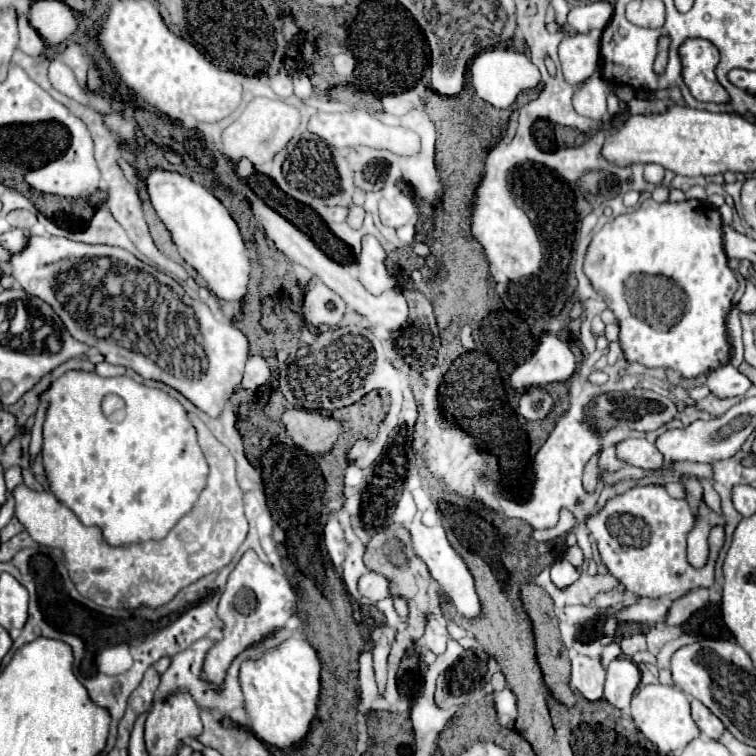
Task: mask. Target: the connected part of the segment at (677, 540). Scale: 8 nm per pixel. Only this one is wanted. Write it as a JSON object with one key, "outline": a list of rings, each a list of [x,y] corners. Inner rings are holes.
{"outline":[[[657,484],[629,488],[627,492],[609,500],[601,512],[593,514],[587,520],[587,528],[597,542],[603,564],[619,580],[619,584],[623,584],[625,590],[633,592],[639,598],[661,598],[667,602],[675,602],[699,586],[711,588],[715,582],[715,563],[725,541],[724,528],[714,526],[711,529],[708,538],[710,547],[708,561],[703,568],[693,568],[687,562],[687,534],[693,530],[693,526],[695,526],[695,514],[691,510],[689,502],[671,498],[667,494],[667,490],[663,486],[657,486]]]}

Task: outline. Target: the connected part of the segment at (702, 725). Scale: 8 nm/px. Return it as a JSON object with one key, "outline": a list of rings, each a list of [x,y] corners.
{"outline":[[[693,700],[691,702],[691,714],[693,714],[693,720],[695,720],[695,724],[699,726],[699,730],[703,734],[707,734],[713,740],[721,738],[721,734],[725,730],[723,722],[705,704],[701,704],[699,700]]]}

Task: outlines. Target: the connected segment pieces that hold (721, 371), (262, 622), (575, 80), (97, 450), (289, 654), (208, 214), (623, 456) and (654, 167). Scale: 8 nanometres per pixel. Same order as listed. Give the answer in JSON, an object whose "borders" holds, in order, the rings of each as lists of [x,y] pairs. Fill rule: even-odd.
{"borders":[[[[725,364],[717,368],[717,372],[711,372],[707,376],[707,386],[713,394],[727,398],[727,396],[741,396],[745,394],[753,384],[747,376],[743,376],[735,366]]],[[[247,550],[235,570],[229,574],[225,592],[219,600],[217,614],[223,620],[223,640],[213,644],[213,648],[207,652],[201,668],[201,680],[211,684],[213,688],[221,688],[231,662],[243,650],[273,634],[275,628],[283,628],[287,618],[295,612],[295,602],[297,594],[293,592],[289,580],[273,566],[261,562],[253,550]]],[[[591,30],[587,34],[567,36],[559,44],[559,60],[565,82],[569,86],[579,88],[597,72],[599,40],[601,40],[601,30]]],[[[69,370],[69,372],[65,372],[57,380],[53,380],[47,386],[47,390],[43,390],[39,394],[39,400],[41,402],[47,402],[47,414],[45,414],[45,424],[43,424],[43,450],[41,450],[41,454],[43,454],[45,476],[49,480],[49,492],[57,500],[61,500],[67,508],[71,508],[85,526],[97,526],[101,530],[101,534],[103,534],[103,540],[109,546],[129,546],[129,544],[143,544],[143,542],[149,542],[149,540],[161,540],[179,522],[179,518],[183,518],[193,508],[193,504],[197,502],[197,498],[199,498],[199,494],[201,494],[201,490],[205,486],[209,468],[207,468],[207,462],[205,462],[205,458],[201,454],[201,448],[197,444],[197,430],[191,424],[191,420],[189,420],[189,416],[187,416],[187,412],[185,412],[185,408],[181,406],[179,400],[171,398],[163,390],[147,388],[147,386],[135,382],[129,376],[101,378],[97,372],[85,372],[85,370]],[[107,394],[117,394],[119,398],[125,400],[125,416],[123,416],[123,422],[111,420],[109,416],[103,414],[101,402],[103,402],[103,398]]],[[[289,638],[279,648],[269,650],[259,660],[241,664],[239,684],[249,716],[249,730],[267,746],[291,750],[299,746],[315,720],[321,692],[321,664],[316,651],[301,645],[301,640]]],[[[155,168],[147,178],[147,192],[157,216],[171,232],[181,258],[205,278],[207,288],[221,300],[243,300],[247,292],[251,260],[231,212],[213,196],[213,192],[193,182],[189,176],[181,176],[179,172]]],[[[625,438],[615,444],[615,454],[621,462],[629,466],[639,466],[639,468],[661,468],[663,460],[661,454],[657,452],[655,444],[647,442],[645,438]]],[[[645,164],[645,180],[647,182],[659,184],[663,180],[663,174],[665,174],[665,170],[659,164]]]]}

